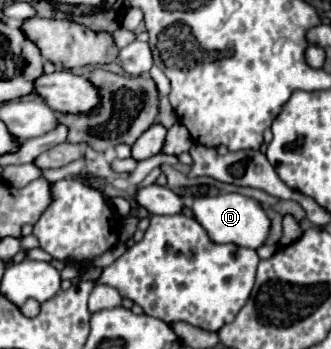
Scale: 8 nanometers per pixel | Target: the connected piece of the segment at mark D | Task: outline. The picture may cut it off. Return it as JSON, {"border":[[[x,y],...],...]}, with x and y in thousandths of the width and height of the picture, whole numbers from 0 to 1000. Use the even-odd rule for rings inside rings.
{"border":[[[665,556],[665,562],[604,562],[580,585],[586,625],[622,653],[640,693],[713,699],[737,711],[785,711],[816,670],[816,625],[785,590],[785,579],[743,567],[731,556]]]}

